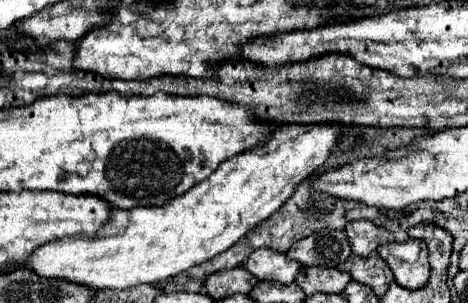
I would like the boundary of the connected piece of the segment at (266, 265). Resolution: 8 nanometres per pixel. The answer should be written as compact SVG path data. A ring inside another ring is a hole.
M261 247L249 255L249 259L245 261L243 267L247 271L251 271L259 281L291 285L295 281L297 271L301 269L301 263L287 259L285 253Z

